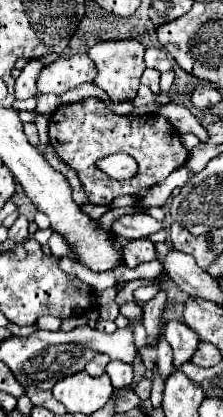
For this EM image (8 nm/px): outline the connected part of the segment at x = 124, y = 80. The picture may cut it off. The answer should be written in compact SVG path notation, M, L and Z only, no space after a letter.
M135 39L101 41L101 43L93 45L87 55L93 59L93 63L99 71L95 77L95 85L101 87L111 97L111 101L115 101L115 103L133 101L137 95L137 89L139 89L139 77L145 71L143 53L145 53L145 47Z

